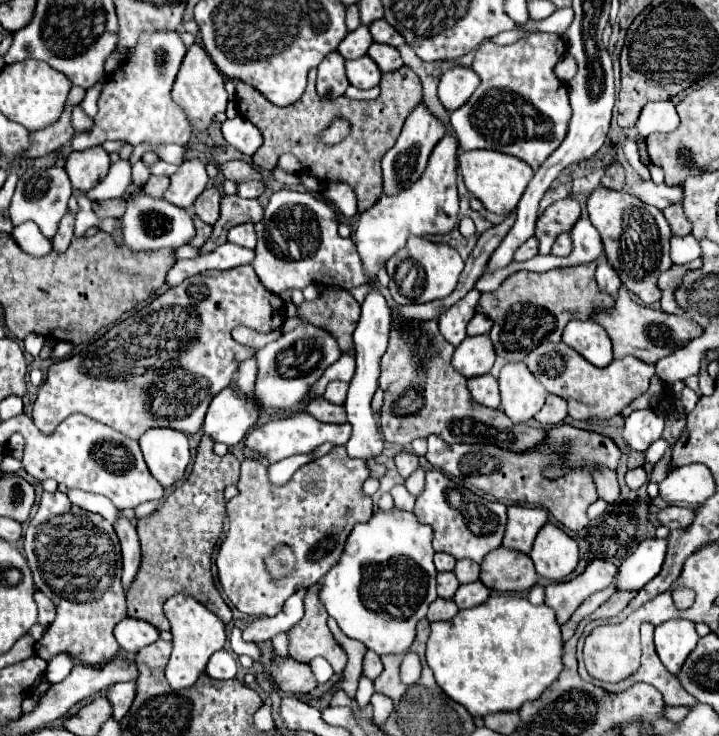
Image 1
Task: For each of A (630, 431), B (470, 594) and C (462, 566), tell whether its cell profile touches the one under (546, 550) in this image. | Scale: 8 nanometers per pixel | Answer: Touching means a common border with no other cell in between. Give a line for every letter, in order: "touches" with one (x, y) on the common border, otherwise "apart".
A: apart
B: apart
C: apart

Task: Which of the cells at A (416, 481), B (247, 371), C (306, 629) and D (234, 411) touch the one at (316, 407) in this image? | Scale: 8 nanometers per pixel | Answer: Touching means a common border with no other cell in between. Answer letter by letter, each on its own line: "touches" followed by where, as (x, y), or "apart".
A: apart
B: apart
C: apart
D: apart

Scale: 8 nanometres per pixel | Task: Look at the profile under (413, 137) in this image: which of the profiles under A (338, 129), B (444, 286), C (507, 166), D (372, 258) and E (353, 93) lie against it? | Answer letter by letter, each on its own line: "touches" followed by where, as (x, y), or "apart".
A: apart
B: apart
C: apart
D: touches (423, 170)
E: apart

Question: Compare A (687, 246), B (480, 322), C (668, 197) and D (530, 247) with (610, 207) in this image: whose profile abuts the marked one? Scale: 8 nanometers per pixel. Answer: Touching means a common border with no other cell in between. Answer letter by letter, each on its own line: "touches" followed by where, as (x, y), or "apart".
A: touches (669, 249)
B: apart
C: touches (645, 202)
D: apart

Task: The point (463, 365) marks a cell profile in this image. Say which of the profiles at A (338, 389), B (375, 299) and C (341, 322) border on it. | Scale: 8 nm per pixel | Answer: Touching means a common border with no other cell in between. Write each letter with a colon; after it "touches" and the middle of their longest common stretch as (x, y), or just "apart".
A: apart
B: apart
C: apart

